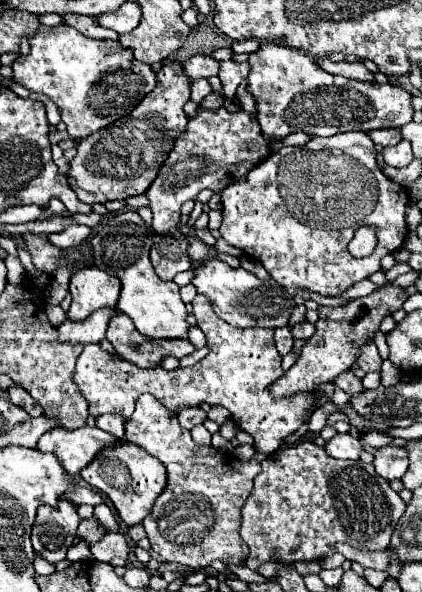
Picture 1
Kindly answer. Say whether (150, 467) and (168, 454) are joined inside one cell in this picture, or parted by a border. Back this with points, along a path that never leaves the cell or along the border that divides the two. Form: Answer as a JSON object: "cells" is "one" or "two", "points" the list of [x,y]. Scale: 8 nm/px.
{"cells":"two","points":[[124,441],[130,441],[130,443],[139,445],[150,455],[157,457],[166,468],[167,485],[156,501],[153,502],[152,507]]}

